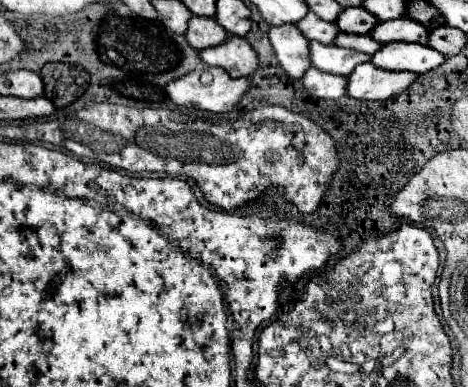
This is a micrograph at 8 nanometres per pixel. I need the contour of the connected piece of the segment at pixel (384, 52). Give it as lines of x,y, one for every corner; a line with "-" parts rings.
387,43
373,57
375,67
387,71
413,71
427,73
443,63
443,55
427,45
417,43

